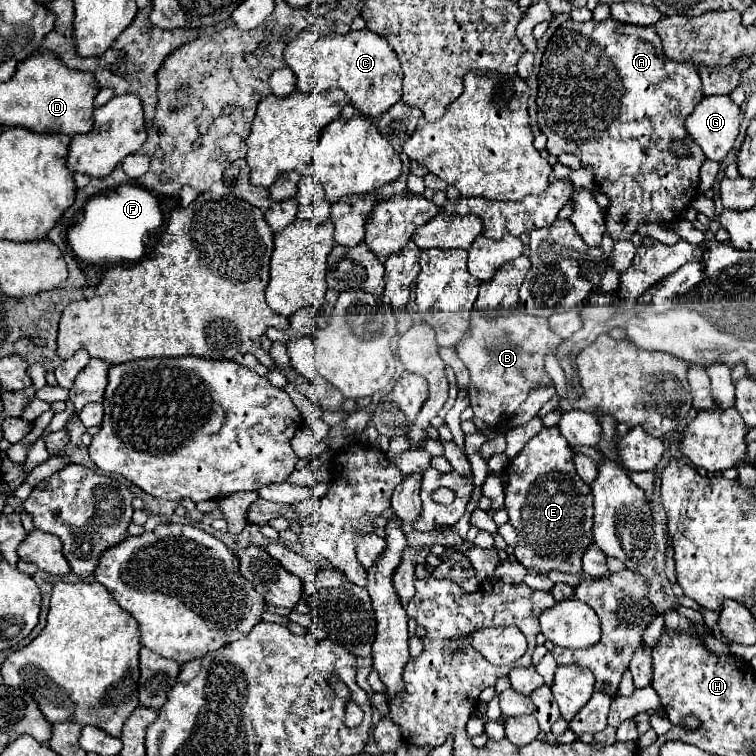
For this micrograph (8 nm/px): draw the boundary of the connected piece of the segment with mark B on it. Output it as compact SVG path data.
M520 255L512 265L504 265L492 281L480 283L480 295L474 305L470 329L454 347L456 355L470 371L468 399L474 409L474 417L482 419L490 427L508 423L532 389L552 385L552 379L544 369L544 357L554 355L562 343L562 339L548 329L548 319L514 313L518 307L518 289L524 283L528 265L528 257Z

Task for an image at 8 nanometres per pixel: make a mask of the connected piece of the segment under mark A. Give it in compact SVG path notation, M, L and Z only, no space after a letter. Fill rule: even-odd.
M606 19L602 23L594 23L594 21L586 21L586 23L576 23L576 21L564 21L556 33L550 37L550 43L544 51L544 57L542 57L542 65L540 65L540 73L538 73L538 127L540 131L548 137L548 143L546 143L546 151L550 155L560 155L560 153L572 153L580 159L582 167L590 169L592 175L594 175L594 181L598 185L598 189L610 199L610 205L606 209L606 233L614 239L614 241L630 241L632 235L638 231L638 225L642 223L656 223L656 225L670 225L674 223L676 219L680 219L682 211L696 199L698 195L698 171L702 167L702 163L706 161L706 155L704 151L700 149L700 145L690 145L690 141L686 139L688 137L688 131L684 127L684 121L688 117L688 113L692 113L696 109L696 105L702 101L702 85L700 85L700 75L698 75L698 69L692 65L692 63L680 63L680 61L674 61L670 57L664 55L662 51L662 43L660 43L660 37L656 33L654 27L648 27L648 29L636 29L636 25L616 25L616 21L612 19ZM674 139L680 139L684 141L692 155L686 157L686 159L680 159L676 155L670 153L670 143ZM622 215L628 217L628 223L622 223Z

